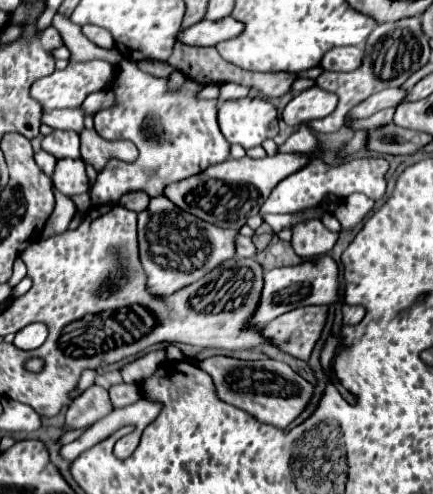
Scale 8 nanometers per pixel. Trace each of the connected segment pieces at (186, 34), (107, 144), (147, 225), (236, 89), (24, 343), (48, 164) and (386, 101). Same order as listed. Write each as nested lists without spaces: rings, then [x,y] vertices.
[[[224,17],[218,21],[200,21],[188,29],[184,29],[182,33],[178,33],[178,41],[186,43],[186,45],[198,45],[198,47],[206,47],[206,45],[218,45],[220,41],[232,39],[234,35],[242,33],[242,21],[234,21],[234,17]]]
[[[82,131],[80,135],[80,151],[82,159],[92,163],[96,169],[104,167],[110,157],[118,157],[124,161],[134,161],[138,157],[138,149],[130,141],[106,141],[96,131]]]
[[[164,195],[152,197],[148,209],[138,213],[138,255],[142,261],[142,269],[146,273],[146,291],[154,297],[168,297],[178,289],[184,289],[186,285],[192,285],[194,281],[202,279],[204,273],[210,273],[210,269],[218,267],[222,261],[236,257],[236,237],[238,237],[236,229],[222,229],[206,221],[200,221],[190,213],[180,213],[176,205]]]
[[[226,83],[222,85],[220,89],[220,97],[218,97],[218,103],[224,103],[224,101],[230,101],[230,99],[242,99],[250,93],[248,87],[242,87],[242,85],[236,85],[236,83]]]
[[[30,323],[16,333],[14,345],[20,349],[36,349],[46,341],[46,337],[48,337],[48,329],[42,323]]]
[[[38,151],[36,155],[36,165],[48,175],[48,177],[52,177],[52,171],[54,171],[54,165],[56,165],[56,159],[50,155],[50,153],[46,153],[46,151]]]
[[[396,87],[396,89],[384,89],[384,91],[376,93],[376,95],[368,97],[368,99],[362,101],[360,105],[356,105],[348,115],[354,117],[354,119],[370,117],[370,115],[374,115],[374,113],[380,111],[380,109],[388,109],[388,107],[400,105],[400,103],[406,99],[406,93],[408,93],[408,91],[406,91],[406,89],[400,89],[400,87]]]

